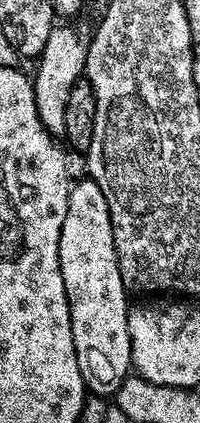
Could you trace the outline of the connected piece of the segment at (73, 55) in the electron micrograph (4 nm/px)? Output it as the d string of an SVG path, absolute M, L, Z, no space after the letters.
M59 23L51 29L49 39L46 40L45 47L37 59L39 65L32 76L39 118L47 132L56 139L64 136L65 109L69 104L69 94L84 76L87 66L88 38L69 25L72 24Z

